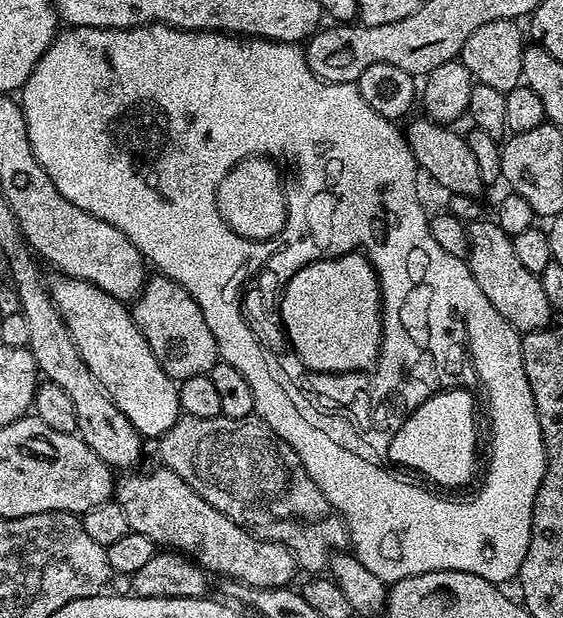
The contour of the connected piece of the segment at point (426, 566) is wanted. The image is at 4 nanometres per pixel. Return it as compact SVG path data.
M153 23L145 27L126 27L125 29L113 29L112 27L72 27L70 29L63 29L56 34L55 40L49 45L47 52L41 57L41 61L37 61L37 65L33 69L33 73L25 81L25 85L21 88L21 106L23 109L23 116L25 117L25 125L27 126L27 132L29 133L29 145L33 145L33 153L37 157L37 161L41 165L41 169L45 169L45 173L49 173L49 181L53 181L53 185L57 185L57 189L61 193L61 197L65 197L69 201L73 201L73 205L77 205L81 209L85 209L93 217L101 217L101 221L109 221L109 225L113 225L113 229L121 229L121 233L125 233L125 237L129 237L129 241L133 241L133 245L137 245L137 249L142 253L144 260L158 274L169 277L173 281L177 281L177 285L181 285L185 288L188 293L197 301L197 305L201 309L201 313L205 317L205 325L209 325L209 333L213 333L213 341L217 341L217 349L219 350L220 360L229 365L233 365L233 369L237 369L237 373L241 373L241 377L245 377L246 383L249 384L249 389L253 389L253 405L255 406L255 414L259 416L261 421L265 421L265 425L269 425L269 429L273 429L273 433L277 433L277 437L281 441L285 441L293 449L293 453L297 453L297 457L301 457L301 465L305 465L305 473L309 473L309 477L313 477L313 481L317 485L317 489L321 489L321 493L325 493L325 497L329 501L329 505L334 511L339 512L342 515L343 520L347 523L347 529L349 532L349 547L350 550L359 558L361 565L365 565L365 569L369 569L369 573L373 573L376 577L381 577L381 581L388 585L401 581L405 577L413 577L414 575L420 575L421 573L433 573L434 571L468 571L469 573L477 573L477 577L485 577L485 581L494 583L496 585L507 585L507 583L518 576L519 570L521 569L521 561L525 561L525 553L529 549L529 541L531 540L531 518L533 517L533 505L535 504L535 498L537 497L537 489L541 485L541 481L545 477L545 469L547 468L547 450L543 444L543 434L541 433L541 421L539 420L539 414L537 413L537 405L533 401L533 389L529 389L529 381L525 377L525 365L523 364L523 358L521 357L521 349L523 348L523 341L520 332L515 330L513 325L509 325L509 321L505 321L505 317L501 317L501 313L497 313L497 309L493 309L492 306L485 305L482 308L469 307L469 326L471 326L472 343L471 347L474 350L473 354L477 357L477 365L475 366L475 372L479 378L479 387L482 390L487 390L487 411L491 414L491 464L487 467L487 476L483 479L483 488L472 497L468 503L458 503L455 499L442 499L439 494L434 490L426 491L423 487L418 487L415 483L406 483L403 479L398 479L395 475L390 475L385 468L379 468L377 464L370 463L367 459L362 459L355 451L350 451L347 447L342 447L339 443L334 443L321 428L315 427L315 423L311 419L306 419L305 416L299 415L299 411L295 407L291 407L291 395L287 391L283 391L283 383L281 380L275 376L275 371L271 368L271 363L267 360L267 351L265 348L259 344L261 341L260 336L256 334L255 328L248 322L246 316L244 315L243 309L243 298L244 290L247 287L249 280L259 271L260 268L267 262L269 253L265 249L253 249L250 243L243 243L240 237L237 237L236 233L233 233L231 229L227 228L225 223L223 223L220 218L215 214L216 200L219 199L219 191L223 191L223 172L228 168L228 164L234 159L239 159L240 156L244 155L246 152L250 151L271 151L271 154L278 155L287 164L287 191L289 191L289 203L291 203L291 223L295 227L311 227L315 225L317 221L317 229L321 229L323 225L331 223L331 219L351 219L351 223L361 231L361 233L367 233L371 235L369 237L369 247L371 251L366 254L367 259L371 264L379 267L383 274L379 276L379 280L388 281L388 285L382 289L383 292L383 305L384 308L389 311L391 309L397 309L402 307L405 299L405 294L408 292L408 280L404 277L403 272L400 267L401 258L405 258L405 253L407 253L407 241L412 241L412 237L407 239L405 233L407 233L407 225L417 225L417 229L409 229L409 232L417 231L417 237L419 241L428 241L431 235L430 220L428 212L423 212L423 203L419 200L419 179L421 180L421 168L419 168L415 163L415 158L413 153L409 149L407 144L407 136L402 130L399 131L392 120L381 117L381 113L377 113L377 109L373 109L373 105L369 105L369 101L365 101L365 97L361 97L359 92L358 83L326 83L324 79L319 79L313 72L309 69L307 64L307 56L305 54L304 48L302 46L293 43L274 43L268 39L252 39L250 37L236 37L234 35L228 35L222 31L182 31L176 27L169 27L165 23Z

